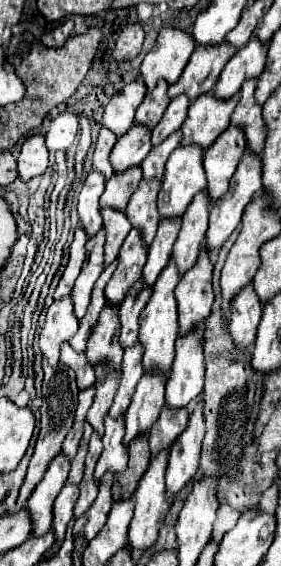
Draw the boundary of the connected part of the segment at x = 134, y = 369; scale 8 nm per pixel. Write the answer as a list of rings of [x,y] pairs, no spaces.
[[[136,343],[130,349],[124,349],[124,361],[122,361],[122,377],[120,377],[120,385],[114,397],[114,405],[110,409],[110,415],[114,415],[114,419],[120,419],[126,413],[126,407],[130,407],[130,399],[136,391],[136,385],[140,381],[140,377],[144,375],[142,369],[142,347],[140,343]]]

